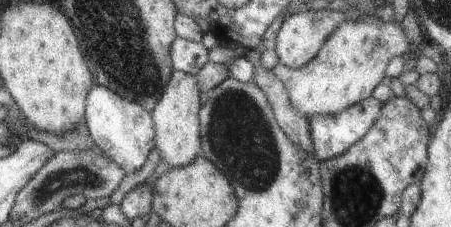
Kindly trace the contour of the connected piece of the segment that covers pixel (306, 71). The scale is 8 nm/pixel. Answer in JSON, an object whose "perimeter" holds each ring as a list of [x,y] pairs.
{"perimeter":[[[363,16],[357,20],[343,20],[329,34],[317,56],[301,68],[287,68],[278,63],[271,72],[285,84],[293,108],[311,120],[321,114],[337,114],[351,104],[371,97],[373,89],[387,75],[387,68],[395,58],[411,50],[411,42],[405,36],[403,27],[395,21],[383,22],[381,17]]]}

